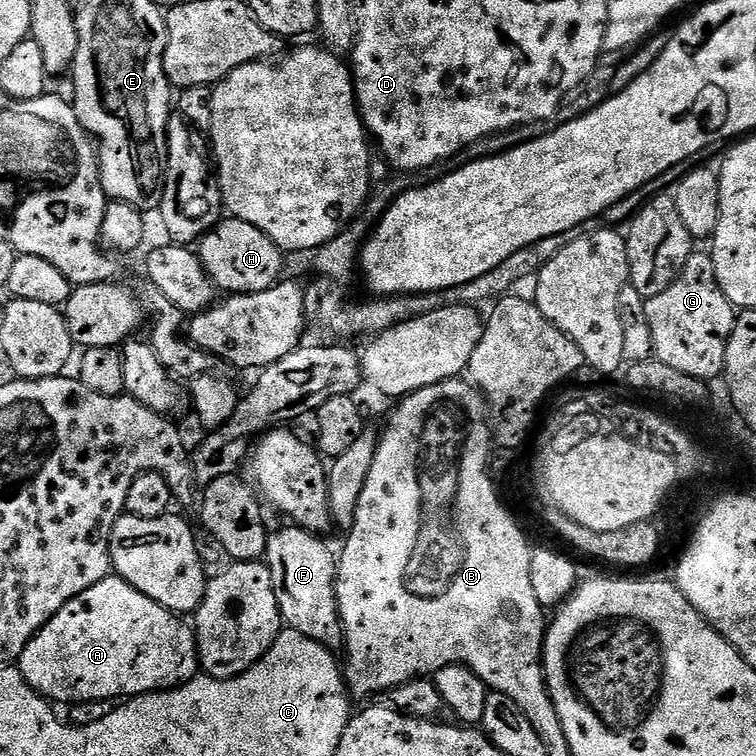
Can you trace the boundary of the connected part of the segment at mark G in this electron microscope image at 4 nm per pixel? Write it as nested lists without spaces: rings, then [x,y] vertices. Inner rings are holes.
[[[693,251],[676,281],[666,286],[662,294],[647,297],[644,305],[646,322],[650,322],[650,334],[654,338],[655,359],[705,382],[723,373],[728,335],[734,330],[738,312],[726,294],[722,294],[714,274],[714,262],[707,251]]]

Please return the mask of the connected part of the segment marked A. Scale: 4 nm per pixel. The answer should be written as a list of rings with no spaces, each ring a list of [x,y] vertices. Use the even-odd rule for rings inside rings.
[[[109,574],[102,582],[90,586],[90,590],[82,590],[82,594],[66,602],[58,614],[49,618],[22,650],[18,667],[25,682],[49,702],[116,702],[121,698],[146,696],[150,692],[166,692],[195,680],[198,675],[196,634],[180,620],[183,619],[177,613],[146,598],[146,594],[134,590],[134,586],[127,584],[121,576]]]

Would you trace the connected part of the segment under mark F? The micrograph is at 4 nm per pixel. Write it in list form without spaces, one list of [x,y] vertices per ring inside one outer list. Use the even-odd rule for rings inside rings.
[[[287,527],[269,535],[266,553],[281,621],[291,631],[306,634],[306,638],[326,648],[339,649],[344,643],[344,625],[340,622],[340,610],[336,606],[337,557],[320,541],[323,539],[319,535],[305,528]]]

